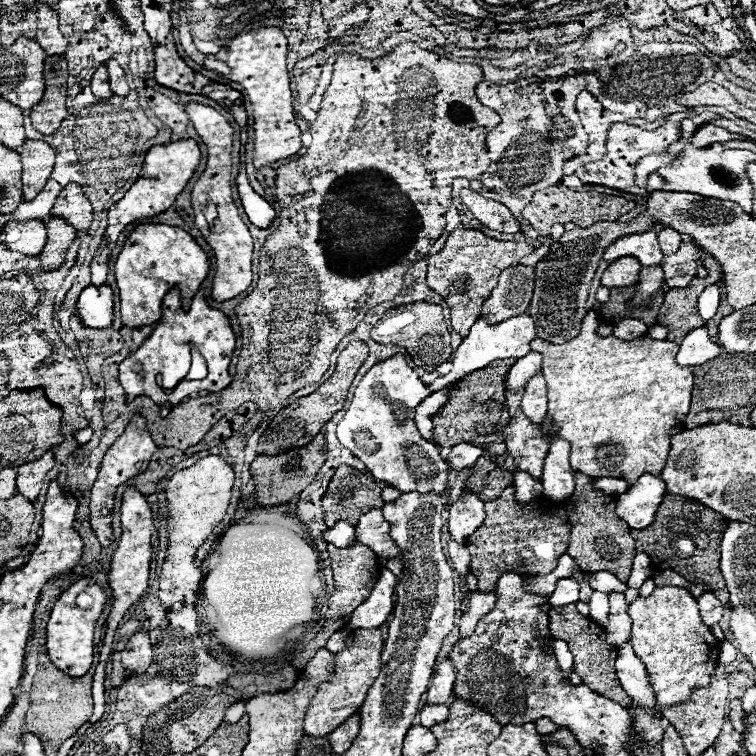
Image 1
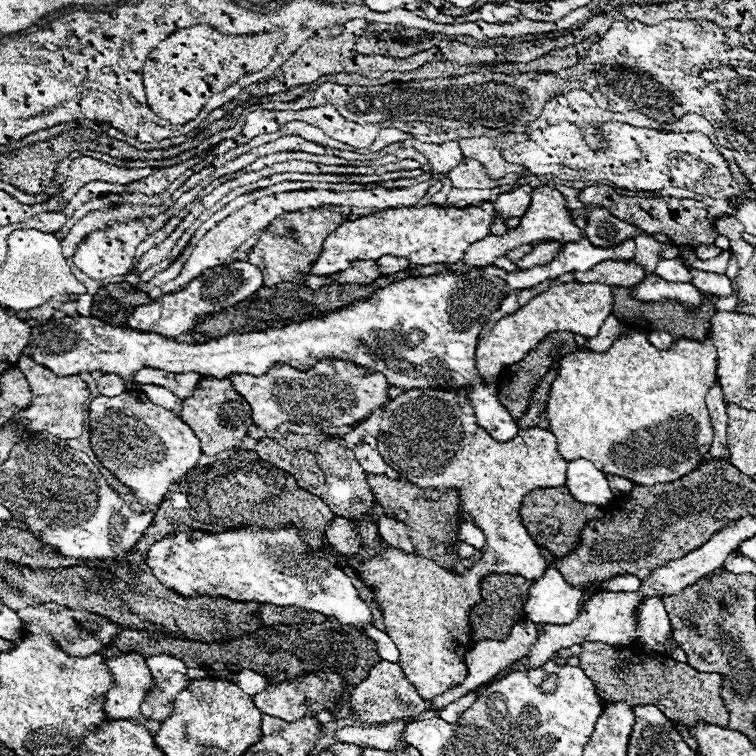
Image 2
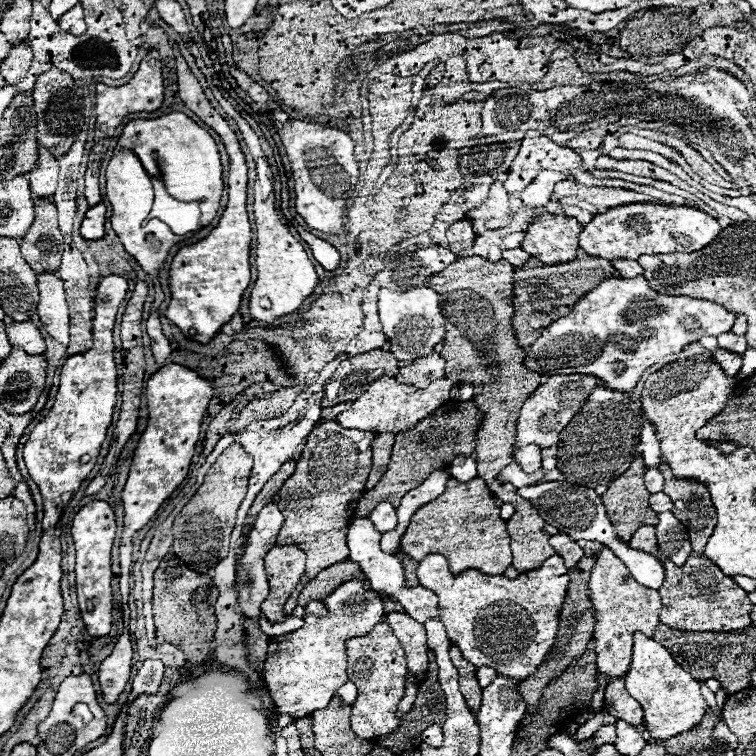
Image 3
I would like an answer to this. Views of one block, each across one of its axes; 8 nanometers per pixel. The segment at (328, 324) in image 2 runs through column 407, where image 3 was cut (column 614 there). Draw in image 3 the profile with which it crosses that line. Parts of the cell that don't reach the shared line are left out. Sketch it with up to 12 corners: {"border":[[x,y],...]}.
{"border":[[606,278],[524,348],[628,392],[736,316]]}

